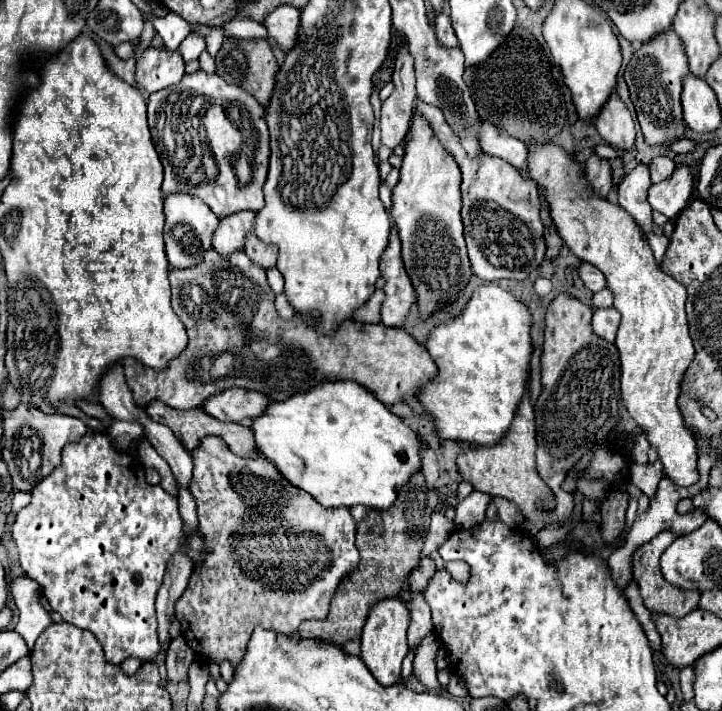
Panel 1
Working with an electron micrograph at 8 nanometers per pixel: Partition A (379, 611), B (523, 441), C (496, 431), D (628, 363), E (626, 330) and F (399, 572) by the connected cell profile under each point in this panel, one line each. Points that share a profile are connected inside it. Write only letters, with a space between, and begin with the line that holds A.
A
B
C
D E
F

